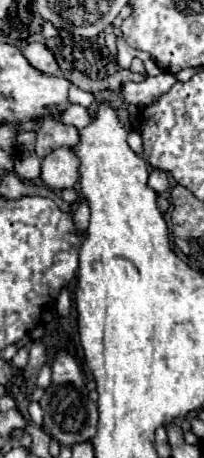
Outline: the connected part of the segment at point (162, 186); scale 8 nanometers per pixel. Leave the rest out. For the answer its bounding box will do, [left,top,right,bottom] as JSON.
[148,169,172,193]

